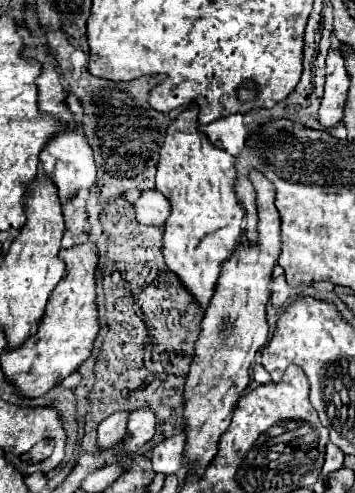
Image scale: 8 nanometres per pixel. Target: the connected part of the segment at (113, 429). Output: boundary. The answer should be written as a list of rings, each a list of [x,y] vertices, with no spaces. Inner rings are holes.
[[[120,410],[120,412],[116,412],[100,422],[98,440],[96,440],[100,452],[116,450],[118,446],[122,446],[122,442],[126,440],[128,416],[130,416],[130,410]]]

